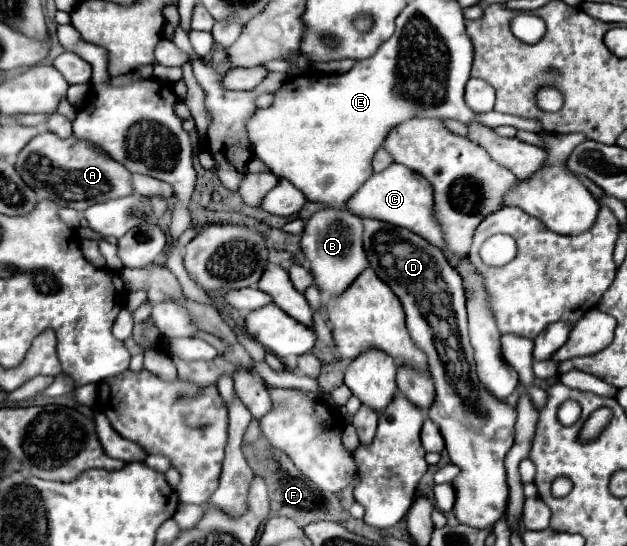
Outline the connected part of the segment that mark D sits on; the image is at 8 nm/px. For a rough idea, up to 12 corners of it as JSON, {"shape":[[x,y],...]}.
{"shape":[[364,218],[364,250],[428,356],[460,466],[454,514],[508,504],[516,408],[476,378],[462,278],[440,248]]}

